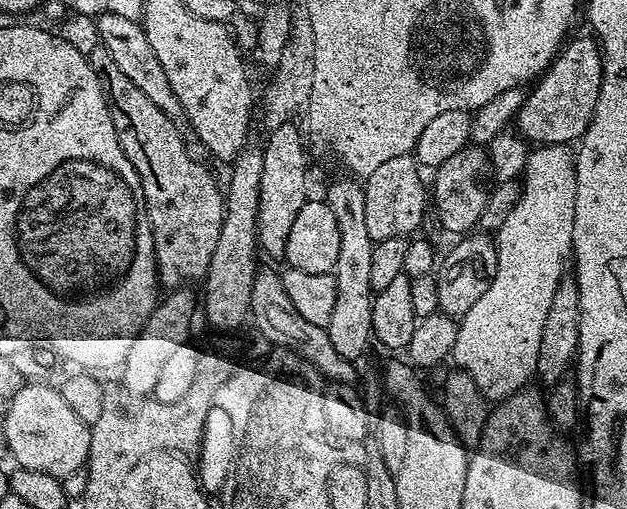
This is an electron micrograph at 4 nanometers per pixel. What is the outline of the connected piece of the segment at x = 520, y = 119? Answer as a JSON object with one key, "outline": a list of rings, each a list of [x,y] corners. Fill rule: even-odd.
{"outline":[[[569,38],[561,46],[547,71],[535,80],[531,88],[533,91],[529,90],[525,94],[524,104],[516,115],[514,127],[529,144],[572,145],[583,139],[598,105],[598,93],[604,72],[604,55],[600,51],[599,42],[595,38],[587,38]]]}

